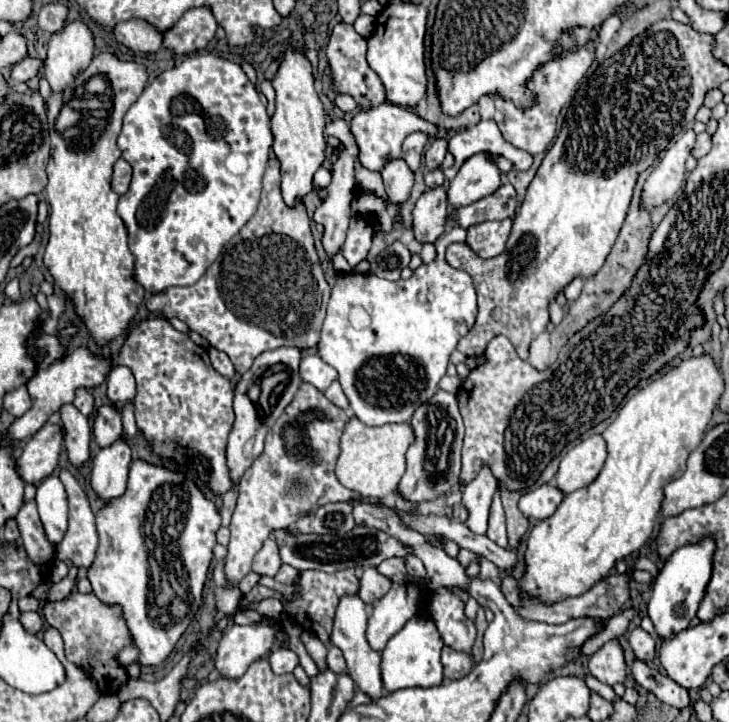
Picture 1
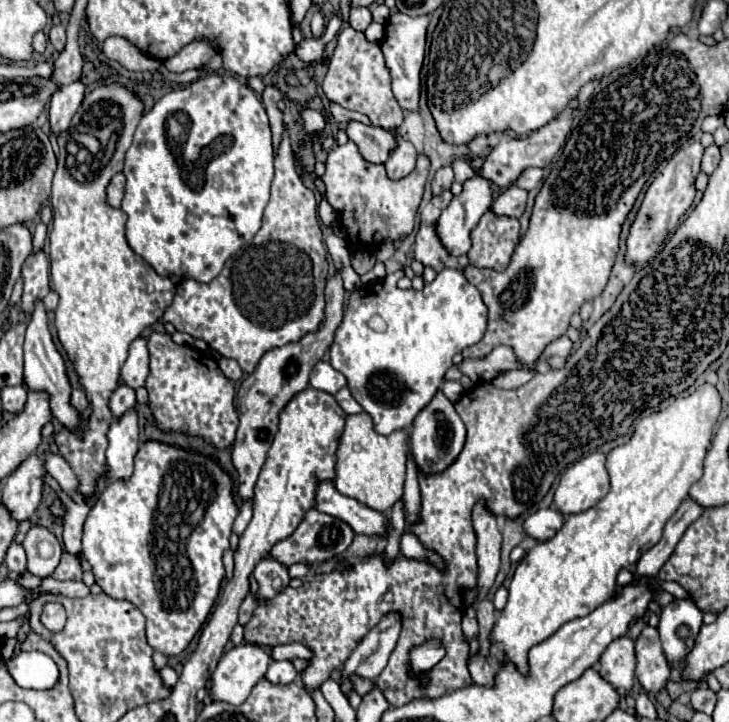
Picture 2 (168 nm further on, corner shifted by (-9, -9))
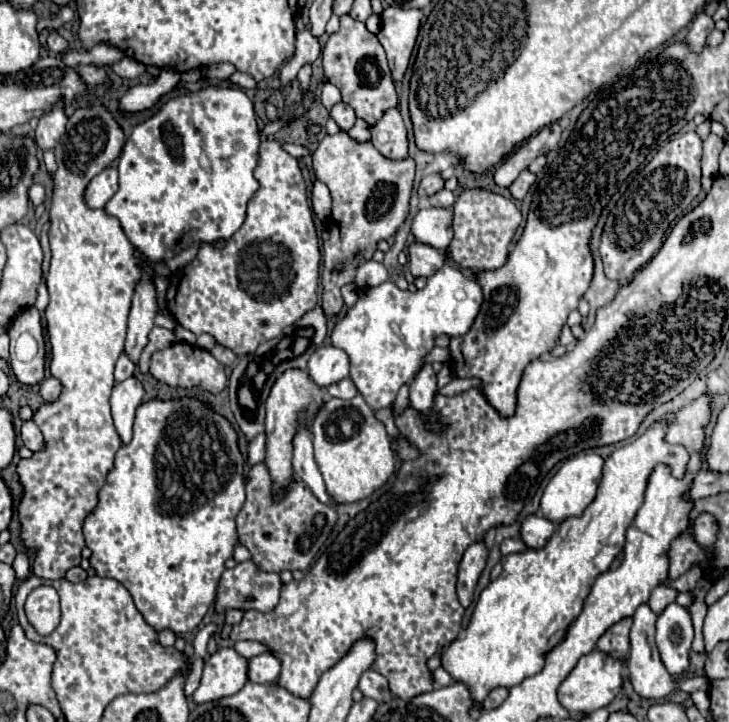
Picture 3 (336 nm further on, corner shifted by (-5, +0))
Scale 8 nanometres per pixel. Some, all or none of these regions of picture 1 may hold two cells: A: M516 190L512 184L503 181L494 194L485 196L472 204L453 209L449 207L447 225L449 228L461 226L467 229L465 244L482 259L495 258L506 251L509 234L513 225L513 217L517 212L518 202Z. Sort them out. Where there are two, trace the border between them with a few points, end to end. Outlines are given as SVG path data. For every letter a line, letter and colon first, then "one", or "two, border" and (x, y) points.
A: two, border (512, 219), (505, 217), (503, 219), (482, 221), (466, 228)

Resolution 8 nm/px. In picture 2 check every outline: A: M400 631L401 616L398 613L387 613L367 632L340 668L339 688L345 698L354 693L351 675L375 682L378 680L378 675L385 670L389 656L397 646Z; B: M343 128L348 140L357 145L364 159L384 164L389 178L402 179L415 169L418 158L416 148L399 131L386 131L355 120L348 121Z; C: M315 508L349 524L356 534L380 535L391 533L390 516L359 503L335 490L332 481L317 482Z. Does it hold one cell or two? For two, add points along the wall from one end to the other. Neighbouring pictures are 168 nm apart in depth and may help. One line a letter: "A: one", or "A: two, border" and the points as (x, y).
A: one
B: two, border (395, 132), (394, 147), (388, 153), (388, 157), (383, 163)
C: one

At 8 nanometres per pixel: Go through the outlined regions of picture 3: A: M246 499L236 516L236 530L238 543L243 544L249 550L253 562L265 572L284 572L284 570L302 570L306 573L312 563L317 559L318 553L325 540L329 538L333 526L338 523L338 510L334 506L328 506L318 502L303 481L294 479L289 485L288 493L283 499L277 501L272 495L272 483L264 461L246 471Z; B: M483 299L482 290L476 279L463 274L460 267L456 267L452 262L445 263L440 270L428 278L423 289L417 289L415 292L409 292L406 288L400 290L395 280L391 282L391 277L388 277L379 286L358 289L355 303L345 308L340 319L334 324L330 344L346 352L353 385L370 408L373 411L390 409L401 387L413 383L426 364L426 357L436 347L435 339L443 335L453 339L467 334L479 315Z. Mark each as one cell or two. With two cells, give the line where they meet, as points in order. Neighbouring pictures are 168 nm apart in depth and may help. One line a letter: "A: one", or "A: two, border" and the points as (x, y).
A: one
B: one

